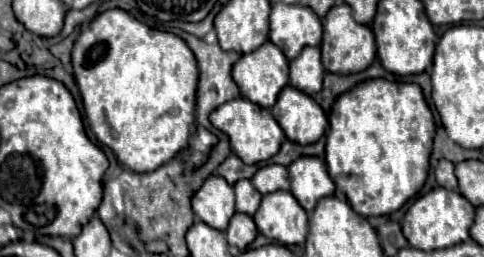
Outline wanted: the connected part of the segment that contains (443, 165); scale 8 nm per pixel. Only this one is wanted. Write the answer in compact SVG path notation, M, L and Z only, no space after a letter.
M442 159L436 165L436 181L444 189L458 189L458 181L456 181L456 175L454 175L454 163Z

